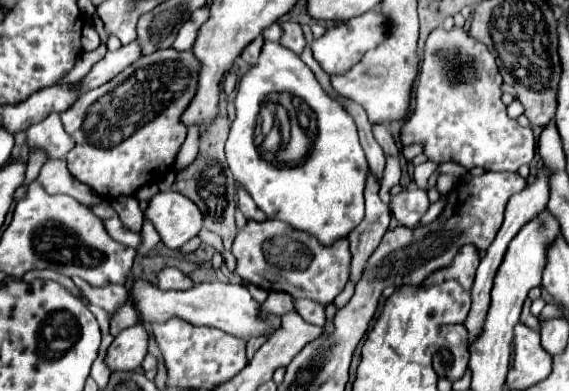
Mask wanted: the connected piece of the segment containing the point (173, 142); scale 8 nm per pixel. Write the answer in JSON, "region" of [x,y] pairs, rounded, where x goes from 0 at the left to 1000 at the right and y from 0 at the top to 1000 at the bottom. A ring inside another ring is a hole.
{"region":[[[297,120],[248,146],[195,207],[146,238],[118,284],[107,289],[107,309],[132,361],[132,376],[118,391],[121,442],[181,504],[209,504],[216,494],[230,499],[248,473],[276,463],[269,453],[297,437],[315,376],[325,361],[329,325],[322,320],[318,294],[346,238],[350,182],[353,161],[339,130],[311,130]]]}

